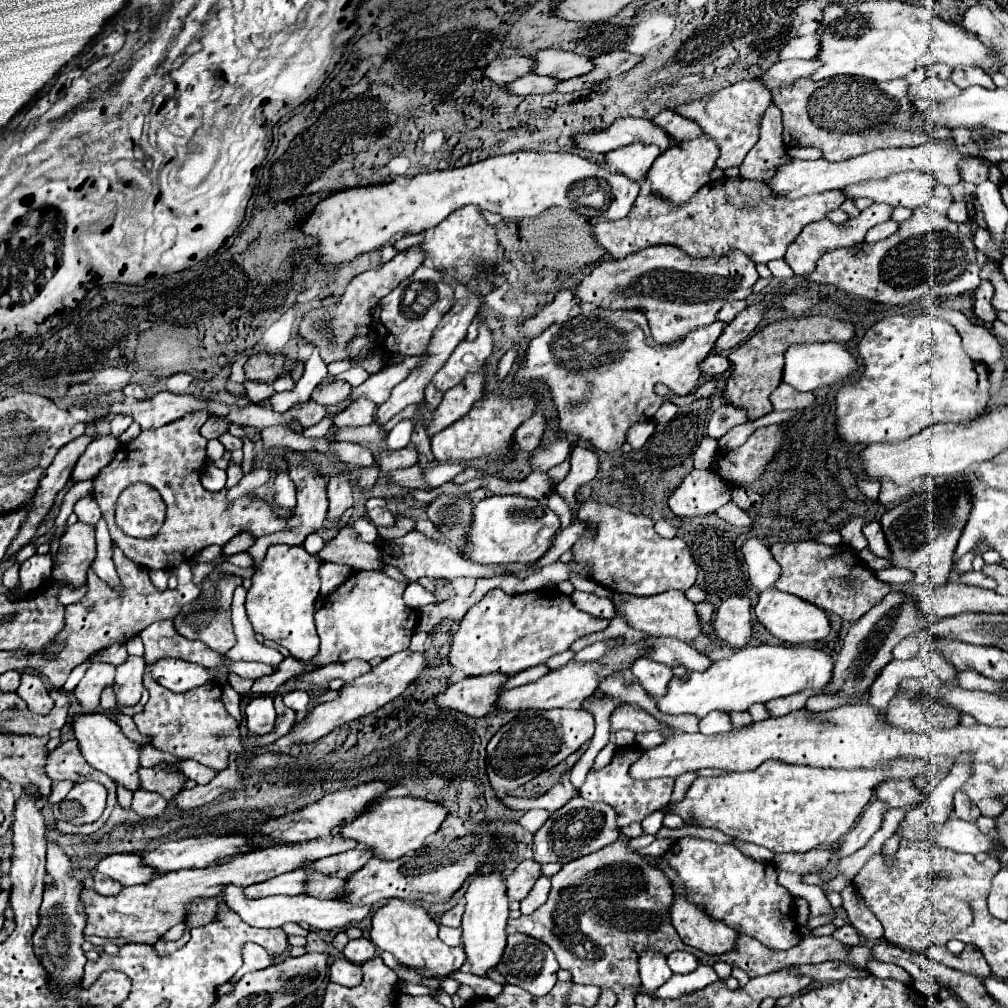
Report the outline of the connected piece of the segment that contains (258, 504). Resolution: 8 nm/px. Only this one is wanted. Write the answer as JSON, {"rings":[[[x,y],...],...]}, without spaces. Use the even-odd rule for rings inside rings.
{"rings":[[[197,410],[157,430],[143,430],[135,440],[131,440],[129,444],[123,444],[121,450],[111,460],[111,464],[107,464],[93,480],[93,496],[103,516],[107,518],[111,538],[117,542],[117,546],[121,546],[121,550],[125,550],[127,558],[133,558],[133,562],[139,562],[141,566],[147,564],[149,568],[173,570],[179,564],[189,562],[193,554],[197,554],[205,546],[211,546],[211,544],[225,546],[233,538],[233,534],[241,530],[249,530],[257,538],[271,532],[291,530],[289,522],[293,516],[277,514],[269,502],[265,502],[255,494],[253,496],[245,494],[237,498],[233,504],[225,506],[225,492],[207,492],[201,486],[199,476],[195,474],[201,472],[207,460],[207,454],[205,454],[207,438],[201,436],[199,432],[205,418],[207,418],[206,412],[201,410],[199,414]],[[191,452],[193,452],[193,460],[185,460],[191,456]],[[131,482],[145,482],[153,486],[167,504],[165,524],[155,538],[141,540],[141,538],[127,536],[115,522],[115,502],[119,494],[127,486],[131,486]]]}

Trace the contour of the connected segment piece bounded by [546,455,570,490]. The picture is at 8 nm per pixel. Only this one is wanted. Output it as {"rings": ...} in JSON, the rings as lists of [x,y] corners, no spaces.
{"rings":[[[570,455],[561,464],[549,469],[546,473],[551,477],[551,490],[555,490],[562,479],[566,477],[570,469]]]}

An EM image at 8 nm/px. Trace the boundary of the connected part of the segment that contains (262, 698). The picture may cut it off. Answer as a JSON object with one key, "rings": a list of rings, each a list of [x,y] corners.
{"rings":[[[269,694],[249,696],[245,702],[245,726],[275,726],[277,712]]]}

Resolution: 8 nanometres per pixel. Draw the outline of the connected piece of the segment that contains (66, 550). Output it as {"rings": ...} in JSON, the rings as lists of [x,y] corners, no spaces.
{"rings":[[[77,522],[65,528],[59,540],[59,556],[53,568],[53,578],[65,578],[67,586],[75,586],[87,580],[88,567],[97,554],[95,528]]]}

